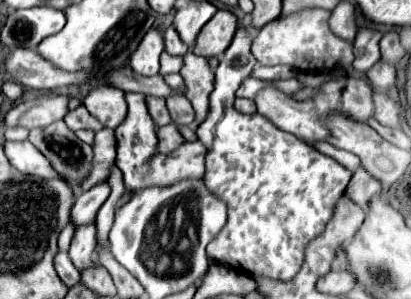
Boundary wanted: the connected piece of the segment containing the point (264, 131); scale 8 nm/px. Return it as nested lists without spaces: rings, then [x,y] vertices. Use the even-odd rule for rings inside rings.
[[[238,27],[216,69],[208,117],[196,129],[208,149],[202,181],[212,195],[228,205],[228,223],[206,251],[212,261],[246,275],[290,281],[304,263],[304,247],[324,231],[352,175],[332,157],[276,129],[262,115],[242,115],[232,107],[236,89],[256,65],[250,53],[252,41],[252,27]],[[212,119],[218,123],[212,125]]]

